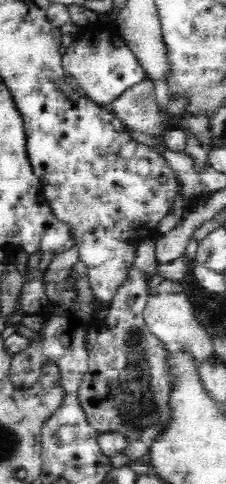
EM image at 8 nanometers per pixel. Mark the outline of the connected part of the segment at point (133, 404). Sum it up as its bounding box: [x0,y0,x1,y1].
[78,267,174,447]

